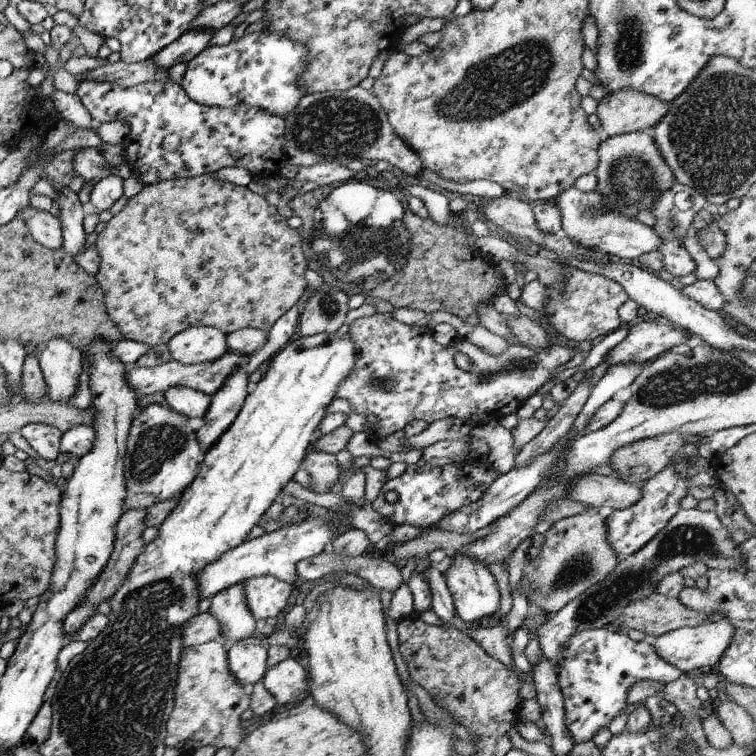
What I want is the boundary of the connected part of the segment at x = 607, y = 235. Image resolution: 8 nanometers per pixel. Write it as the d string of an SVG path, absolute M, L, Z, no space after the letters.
M572 185L567 190L559 192L552 200L561 216L561 233L579 246L599 250L603 255L609 254L623 260L631 260L633 263L636 263L639 256L659 250L661 236L653 228L634 218L622 216L613 209L607 210L605 205L601 207L599 192L595 189L591 192L579 192Z

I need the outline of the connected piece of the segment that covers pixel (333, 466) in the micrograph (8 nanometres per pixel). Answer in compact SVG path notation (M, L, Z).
M309 446L301 468L309 474L309 489L315 493L328 492L338 482L341 469L334 454L317 451L314 446Z

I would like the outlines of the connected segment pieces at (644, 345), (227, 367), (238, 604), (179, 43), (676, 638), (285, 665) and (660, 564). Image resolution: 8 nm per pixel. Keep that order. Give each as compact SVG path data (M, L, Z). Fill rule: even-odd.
M648 318L629 328L619 344L613 346L605 356L605 364L641 364L654 360L659 354L671 351L679 344L694 345L697 339L685 336L681 328L671 328L663 320Z
M227 350L218 359L208 363L182 365L171 359L171 361L153 367L131 366L130 369L126 369L124 375L136 396L139 397L149 393L153 394L153 392L163 392L169 387L187 387L202 392L211 398L230 374L248 361L249 356L249 354Z
M243 583L219 591L209 599L207 612L219 623L220 643L225 649L254 634L255 620L245 604Z
M187 30L147 60L164 71L179 62L187 63L207 46L213 32L215 31Z
M721 619L717 622L705 622L696 627L675 629L661 636L645 635L644 640L655 649L655 654L662 661L678 668L682 673L694 675L698 674L699 668L709 666L714 669L719 654L731 642L733 632L735 628L727 620Z
M289 657L266 670L259 681L264 693L270 694L277 704L286 707L309 701L307 683L305 670Z
M678 510L669 522L663 526L637 552L619 558L615 568L607 572L607 576L591 584L586 592L579 592L579 596L571 598L561 610L537 628L538 647L542 655L554 664L554 671L558 671L556 664L563 659L564 646L575 632L579 630L591 630L592 628L608 627L617 616L627 607L627 604L635 600L643 600L655 593L657 582L667 576L675 574L681 568L700 562L707 569L713 570L737 570L741 568L743 554L739 550L739 544L734 544L730 539L730 530L725 528L713 512L701 512L701 510Z

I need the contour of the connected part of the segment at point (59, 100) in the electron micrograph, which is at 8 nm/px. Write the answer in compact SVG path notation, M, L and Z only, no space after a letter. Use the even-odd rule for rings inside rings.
M55 89L49 99L61 119L65 119L83 130L95 128L97 123L89 116L77 94L67 94Z

